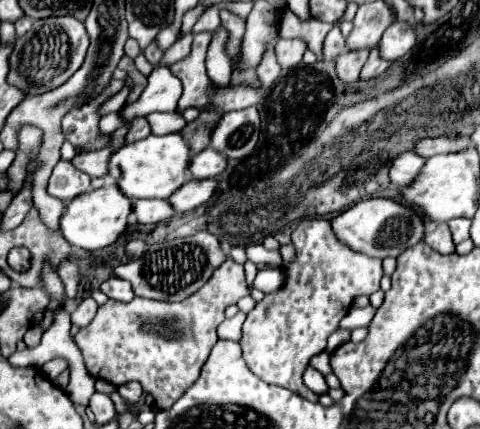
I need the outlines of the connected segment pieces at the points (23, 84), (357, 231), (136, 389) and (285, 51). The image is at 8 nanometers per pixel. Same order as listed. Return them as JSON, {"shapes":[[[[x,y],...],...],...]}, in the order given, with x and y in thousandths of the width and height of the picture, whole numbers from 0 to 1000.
{"shapes":[[[[113,40],[71,49],[67,68],[33,91],[29,119],[21,128],[17,189],[58,221],[83,221],[108,212],[138,193],[171,152],[179,114],[188,105],[175,54],[154,40]]],[[[758,464],[738,483],[713,492],[708,501],[692,506],[688,524],[708,566],[767,599],[788,599],[788,604],[829,599],[842,580],[867,571],[883,548],[879,506],[867,492],[846,487],[833,473],[821,473],[817,464]]],[[[271,888],[271,893],[250,897],[250,902],[246,902],[246,916],[250,916],[250,925],[254,925],[263,939],[288,939],[292,925],[300,921],[292,893],[283,893],[283,888]]],[[[596,91],[596,96],[575,100],[575,138],[583,142],[588,161],[604,161],[621,152],[633,119],[638,119],[638,100],[621,91]]]]}

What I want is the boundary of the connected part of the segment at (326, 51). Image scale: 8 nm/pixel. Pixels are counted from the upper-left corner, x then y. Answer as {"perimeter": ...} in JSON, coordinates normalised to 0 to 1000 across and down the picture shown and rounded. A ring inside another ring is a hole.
{"perimeter":[[[696,63],[675,91],[671,128],[675,128],[675,138],[700,138],[708,124],[717,124],[717,114],[721,114],[721,96],[717,96],[708,68]]]}

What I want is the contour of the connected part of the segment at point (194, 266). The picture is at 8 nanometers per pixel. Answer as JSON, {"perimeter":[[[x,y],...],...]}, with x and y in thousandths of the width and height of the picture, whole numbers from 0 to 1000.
{"perimeter":[[[417,538],[400,552],[321,566],[308,580],[308,590],[300,590],[296,599],[242,622],[238,641],[271,655],[279,688],[288,692],[329,697],[329,702],[379,702],[400,683],[408,683],[438,650],[446,627],[458,622],[467,608],[471,594],[458,580],[454,557],[433,538]]]}

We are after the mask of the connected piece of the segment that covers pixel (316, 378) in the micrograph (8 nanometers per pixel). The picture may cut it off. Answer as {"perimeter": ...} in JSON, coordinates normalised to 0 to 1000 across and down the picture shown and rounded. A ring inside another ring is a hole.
{"perimeter":[[[642,855],[642,860],[633,865],[633,897],[638,897],[642,907],[650,907],[658,921],[683,916],[683,897],[679,897],[675,874],[671,874],[663,860],[654,860],[654,855]]]}

